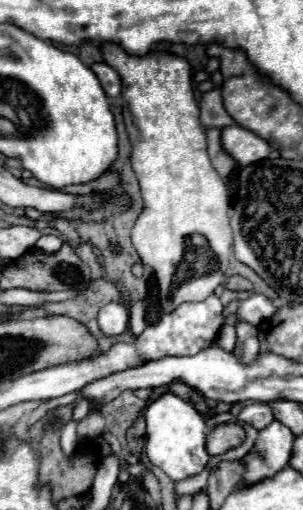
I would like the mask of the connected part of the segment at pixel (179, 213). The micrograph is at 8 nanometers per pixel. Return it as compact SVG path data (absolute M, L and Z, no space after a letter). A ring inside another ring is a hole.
M104 42L100 46L102 58L108 66L112 66L122 78L122 112L124 124L132 140L132 168L140 182L140 192L144 200L144 210L140 212L134 228L132 228L132 244L140 254L142 262L154 268L158 286L160 286L160 306L164 312L172 312L182 302L198 302L206 300L214 294L216 286L226 282L224 270L228 268L232 256L232 228L228 222L228 188L226 182L220 180L220 174L212 168L212 162L206 152L206 132L200 124L200 110L194 100L192 84L190 84L190 66L186 58L172 56L166 52L148 52L146 56L126 54L118 44ZM192 234L200 234L208 240L210 250L216 254L218 270L212 274L204 274L198 278L178 278L178 264L186 252L186 238Z

